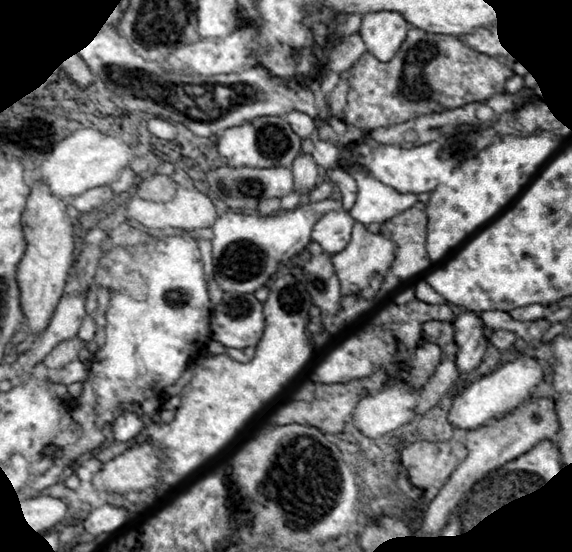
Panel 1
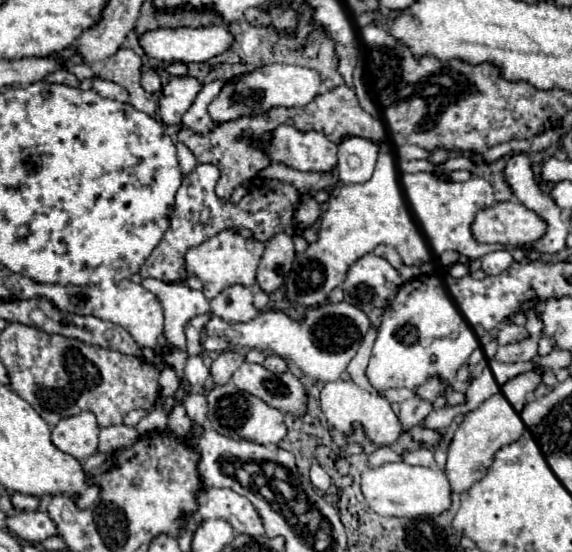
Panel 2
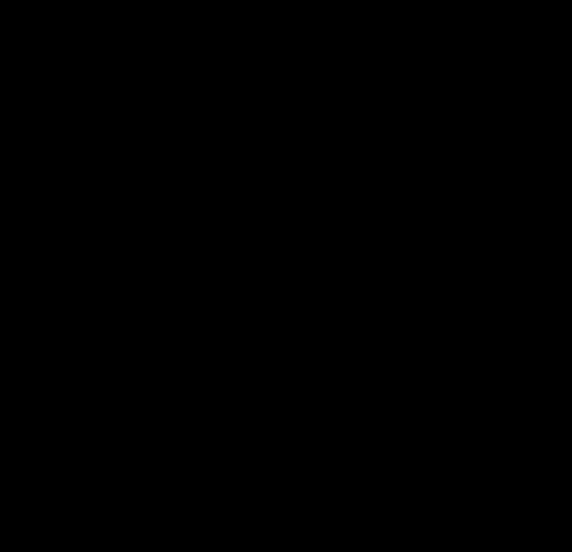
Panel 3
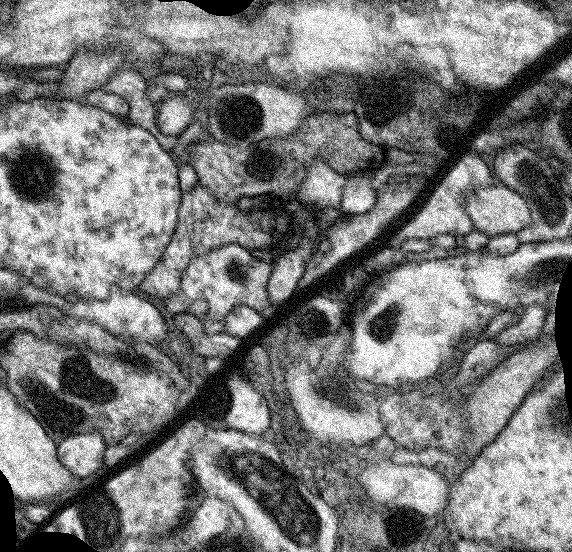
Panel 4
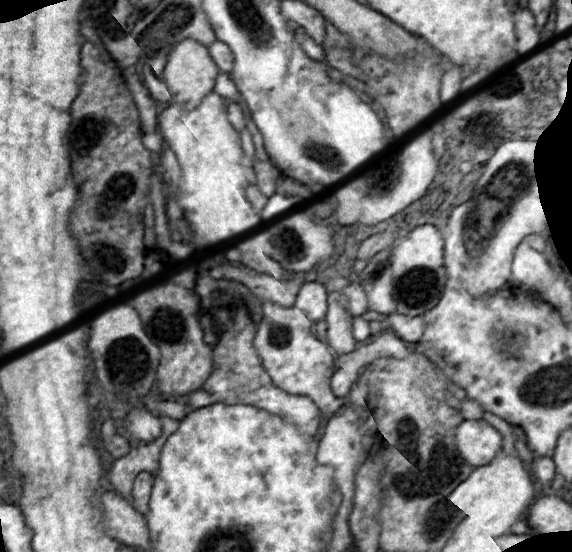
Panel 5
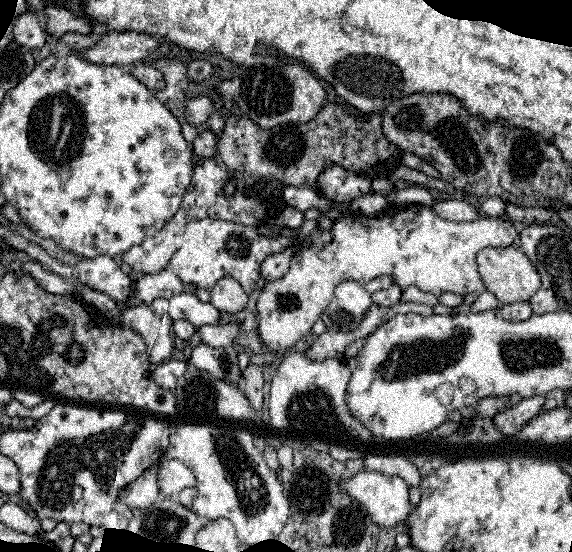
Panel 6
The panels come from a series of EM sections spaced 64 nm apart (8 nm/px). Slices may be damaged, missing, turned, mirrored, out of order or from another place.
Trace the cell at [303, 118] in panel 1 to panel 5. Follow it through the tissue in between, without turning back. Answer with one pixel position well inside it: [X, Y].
[408, 327]

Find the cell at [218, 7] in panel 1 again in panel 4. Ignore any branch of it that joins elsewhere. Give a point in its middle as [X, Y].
[211, 520]

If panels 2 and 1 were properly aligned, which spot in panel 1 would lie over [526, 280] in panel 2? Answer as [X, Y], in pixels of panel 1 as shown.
[89, 425]

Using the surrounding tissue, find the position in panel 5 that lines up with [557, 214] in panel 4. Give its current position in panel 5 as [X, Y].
[180, 10]

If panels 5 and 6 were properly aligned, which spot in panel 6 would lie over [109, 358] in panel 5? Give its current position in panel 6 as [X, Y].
[281, 76]

